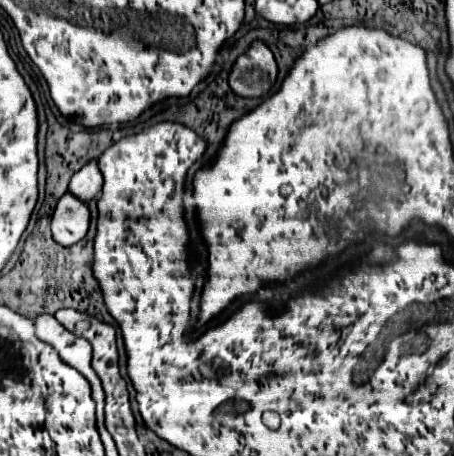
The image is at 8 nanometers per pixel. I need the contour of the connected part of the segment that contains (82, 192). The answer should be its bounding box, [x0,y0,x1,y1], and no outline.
[68,161,102,203]

